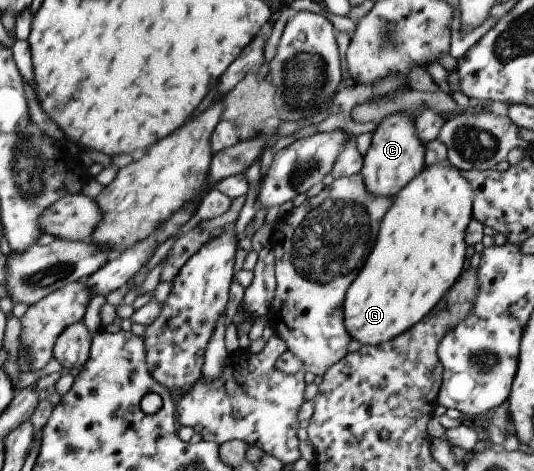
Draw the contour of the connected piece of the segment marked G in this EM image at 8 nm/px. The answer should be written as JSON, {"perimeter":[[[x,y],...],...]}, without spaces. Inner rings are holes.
{"perimeter":[[[446,161],[443,163],[436,163],[436,165],[430,165],[430,167],[424,166],[423,169],[414,175],[406,185],[398,191],[392,199],[392,203],[390,203],[390,209],[386,211],[386,215],[382,217],[382,221],[380,221],[380,229],[378,229],[378,237],[376,237],[376,245],[374,245],[374,249],[370,251],[370,255],[368,255],[368,259],[364,261],[364,265],[362,265],[362,269],[358,271],[358,275],[352,283],[350,283],[350,287],[348,287],[346,291],[346,295],[344,295],[344,301],[342,301],[342,313],[344,313],[344,329],[346,329],[346,333],[350,333],[350,337],[352,339],[358,341],[360,345],[380,345],[384,341],[388,341],[388,339],[393,339],[400,335],[400,333],[404,333],[415,325],[418,321],[421,321],[428,312],[440,301],[442,295],[445,295],[450,287],[457,281],[459,277],[462,266],[465,260],[465,245],[464,245],[464,233],[466,231],[466,227],[468,223],[470,223],[470,219],[472,218],[472,199],[473,199],[473,190],[470,188],[470,183],[464,179],[464,173],[461,170],[455,169],[451,167]]]}

